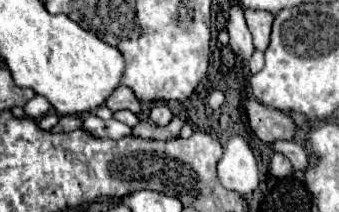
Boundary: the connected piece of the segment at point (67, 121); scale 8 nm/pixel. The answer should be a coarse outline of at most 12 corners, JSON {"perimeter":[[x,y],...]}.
{"perimeter":[[61,116],[57,130],[73,132],[83,126],[75,116]]}

